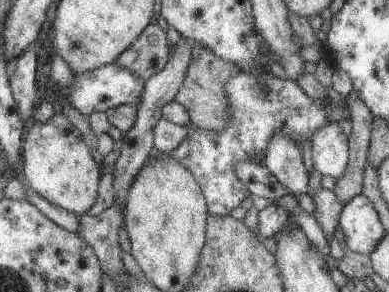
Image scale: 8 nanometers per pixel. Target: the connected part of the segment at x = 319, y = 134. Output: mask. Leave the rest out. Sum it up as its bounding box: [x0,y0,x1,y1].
[310,122,348,177]

